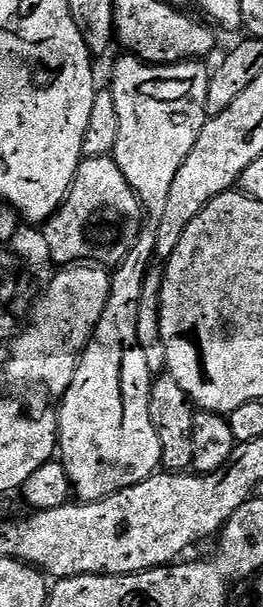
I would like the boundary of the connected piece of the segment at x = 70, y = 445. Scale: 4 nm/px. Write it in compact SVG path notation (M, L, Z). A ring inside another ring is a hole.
M138 57L126 58L116 61L115 72L112 73L109 84L111 96L117 105L119 122L113 158L121 173L125 173L125 181L129 181L150 221L144 222L139 240L133 245L133 249L129 249L127 256L112 274L105 313L101 313L101 321L97 321L93 337L79 356L79 364L69 389L61 396L60 403L63 404L59 407L59 415L57 414L57 455L71 482L74 498L85 503L104 499L121 489L129 489L145 481L160 470L163 462L161 441L149 413L153 372L149 369L149 361L145 361L145 349L141 349L141 341L137 337L137 313L145 277L153 267L151 259L156 258L155 229L165 213L169 189L173 189L173 177L177 177L177 169L181 169L185 157L189 157L193 145L197 145L198 135L209 118L206 95L209 93L211 75L208 69L206 71L202 67L202 62L145 63Z

